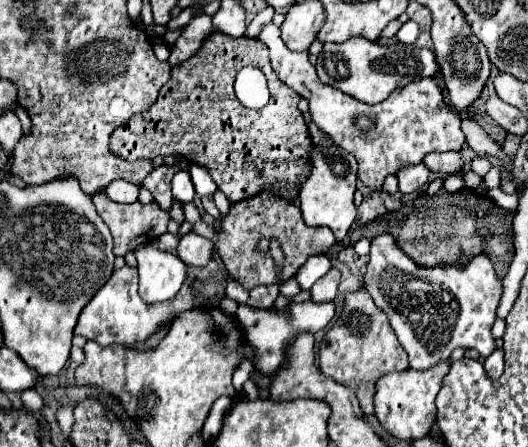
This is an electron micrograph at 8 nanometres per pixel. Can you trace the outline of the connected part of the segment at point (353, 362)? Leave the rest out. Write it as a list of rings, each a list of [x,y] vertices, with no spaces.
[[[357,289],[347,295],[341,317],[325,333],[325,339],[321,343],[319,367],[323,375],[335,379],[341,385],[351,387],[357,393],[361,411],[365,415],[373,413],[373,391],[377,379],[391,371],[409,369],[407,353],[395,337],[387,315],[375,305],[375,301],[365,289]]]

